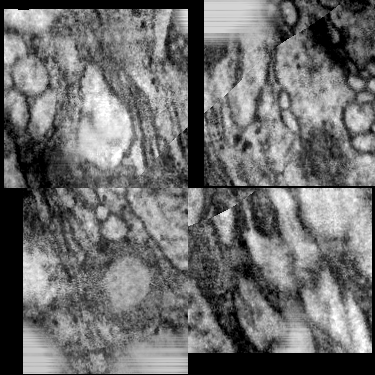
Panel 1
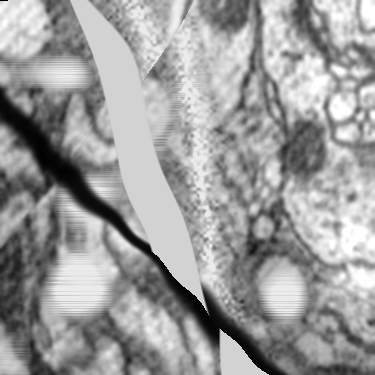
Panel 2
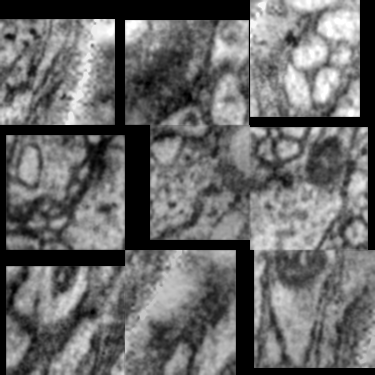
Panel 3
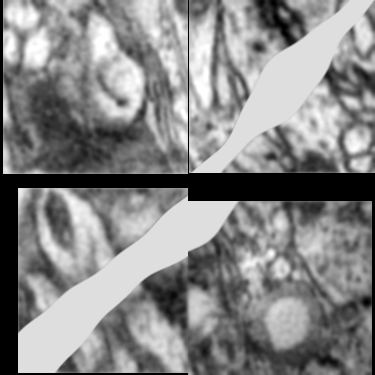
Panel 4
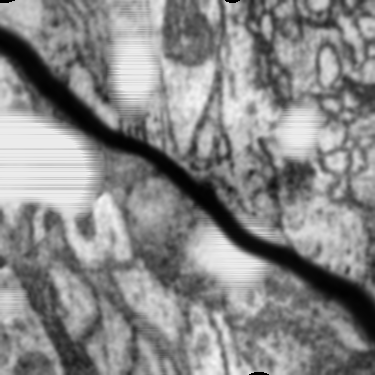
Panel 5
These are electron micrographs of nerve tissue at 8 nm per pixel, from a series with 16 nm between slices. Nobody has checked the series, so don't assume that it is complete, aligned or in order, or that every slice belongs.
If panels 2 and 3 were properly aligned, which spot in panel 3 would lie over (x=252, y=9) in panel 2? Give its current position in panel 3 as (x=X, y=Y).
(x=273, y=268)

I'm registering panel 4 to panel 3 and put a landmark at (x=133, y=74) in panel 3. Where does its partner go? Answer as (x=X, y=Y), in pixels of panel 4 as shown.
(x=104, y=150)

